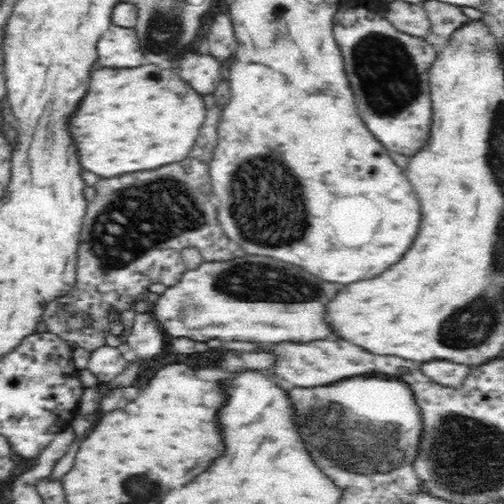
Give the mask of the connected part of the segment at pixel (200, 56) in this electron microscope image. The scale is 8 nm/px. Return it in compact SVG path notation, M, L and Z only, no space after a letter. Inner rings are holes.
M186 52L180 60L180 76L188 80L198 92L214 92L220 82L222 60L209 52Z

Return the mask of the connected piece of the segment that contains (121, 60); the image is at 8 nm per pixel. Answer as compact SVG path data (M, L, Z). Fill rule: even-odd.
M112 28L102 36L98 44L99 62L106 68L136 68L144 62L141 43L132 28Z

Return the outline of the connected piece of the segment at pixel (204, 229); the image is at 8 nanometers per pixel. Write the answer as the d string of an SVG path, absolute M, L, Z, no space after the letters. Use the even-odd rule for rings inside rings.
M184 160L176 168L160 168L160 172L138 172L136 176L116 176L100 180L96 184L96 200L88 203L87 215L83 222L82 242L78 248L78 282L70 294L61 296L44 312L47 332L62 337L67 342L75 342L88 351L105 345L104 314L111 306L118 306L120 311L131 309L134 300L148 289L150 284L164 284L171 287L178 284L186 272L186 265L180 257L183 248L197 248L203 255L204 262L227 261L234 258L236 243L226 238L217 226L216 201L213 198L209 182L208 168L198 160ZM79 309L88 313L99 322L101 327L82 328L74 333L66 328L66 312Z

